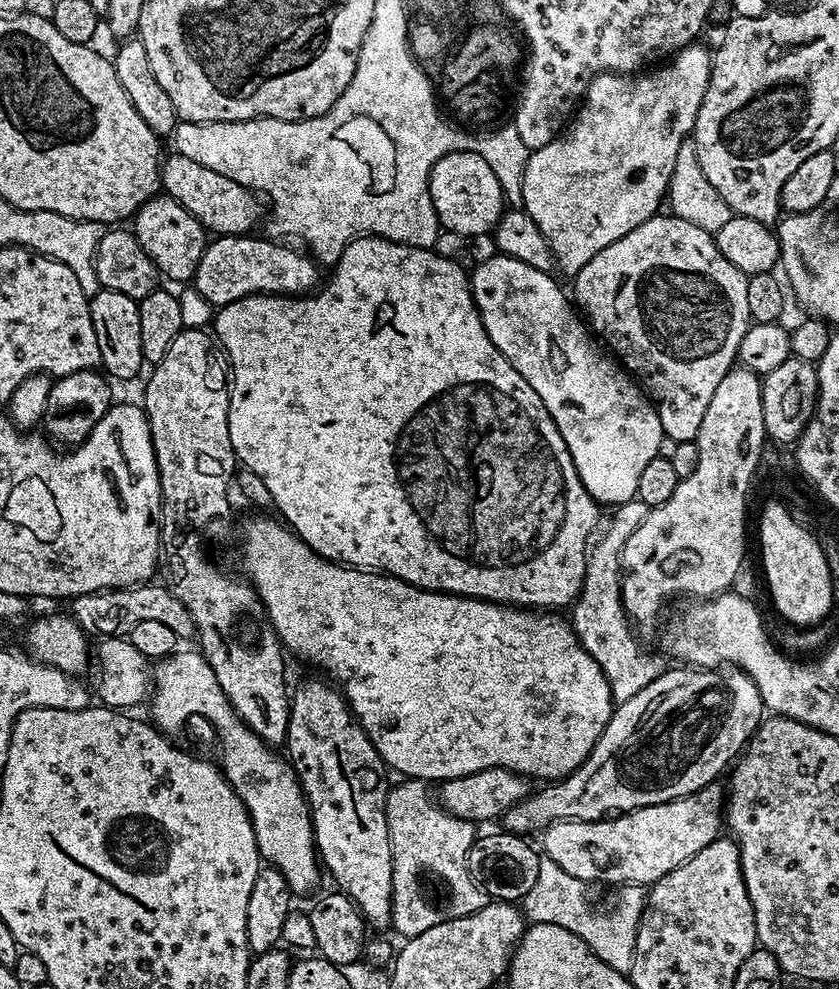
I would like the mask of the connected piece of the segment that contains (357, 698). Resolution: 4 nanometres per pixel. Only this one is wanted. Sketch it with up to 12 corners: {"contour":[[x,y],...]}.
{"contour":[[323,560],[247,579],[391,771],[555,782],[612,717],[567,619]]}

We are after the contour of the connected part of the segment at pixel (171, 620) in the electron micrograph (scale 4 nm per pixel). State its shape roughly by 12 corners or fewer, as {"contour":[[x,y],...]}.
{"contour":[[145,582],[73,596],[92,638],[126,638],[163,622],[177,638],[196,623],[171,587]]}

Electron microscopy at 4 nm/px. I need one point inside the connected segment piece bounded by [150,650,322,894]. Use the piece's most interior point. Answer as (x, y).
(185, 686)

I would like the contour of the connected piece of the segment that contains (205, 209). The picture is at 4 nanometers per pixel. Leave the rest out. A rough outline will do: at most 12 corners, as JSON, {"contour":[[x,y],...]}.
{"contour":[[169,152],[161,189],[216,236],[255,229],[253,189]]}

